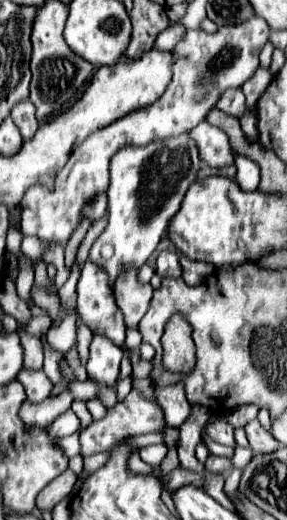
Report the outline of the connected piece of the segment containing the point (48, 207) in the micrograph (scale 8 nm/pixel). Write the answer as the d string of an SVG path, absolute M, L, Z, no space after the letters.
M250 17L248 21L242 21L238 25L218 27L216 33L204 33L200 29L186 31L172 51L176 55L176 61L172 65L172 81L168 83L164 95L156 103L144 109L136 109L104 127L102 131L92 133L82 145L78 145L78 151L70 155L66 167L56 175L52 189L48 189L46 185L32 185L26 191L26 197L20 203L22 233L68 245L76 225L82 219L82 209L86 207L86 203L92 201L92 197L96 197L98 193L106 191L106 185L110 181L110 157L118 151L118 147L126 143L146 145L148 141L194 129L216 107L220 95L226 89L240 87L250 77L250 73L254 73L268 35L270 27L260 17Z

